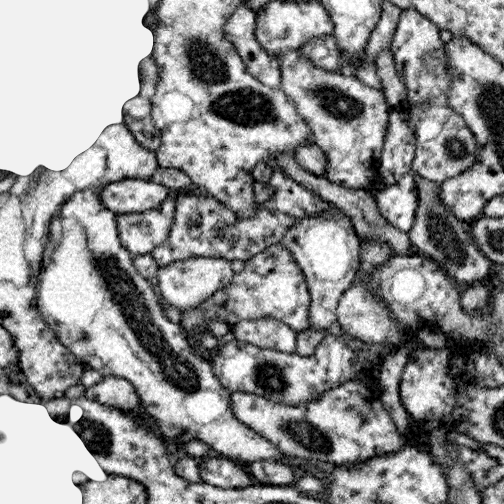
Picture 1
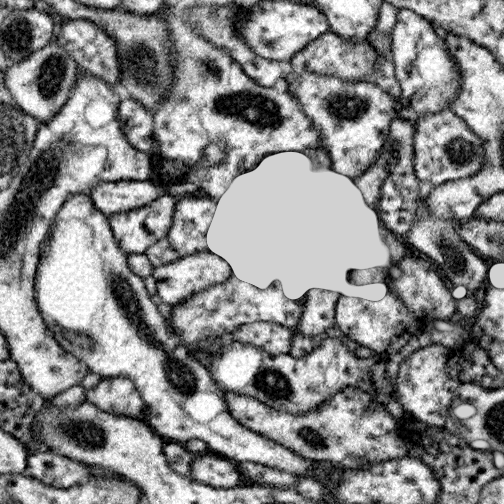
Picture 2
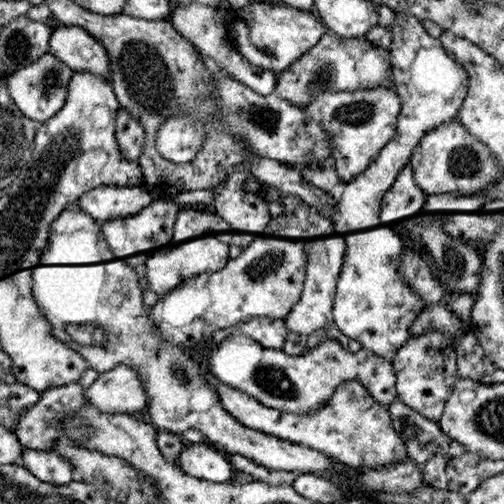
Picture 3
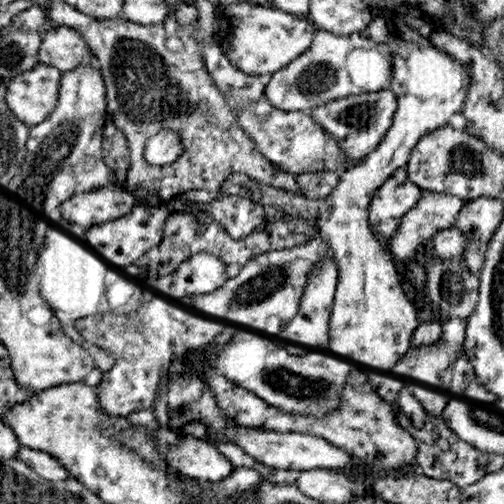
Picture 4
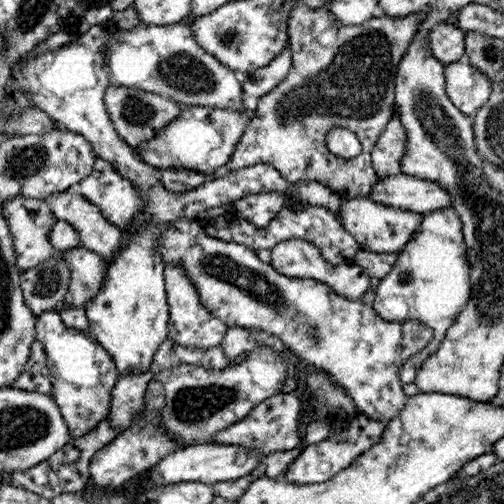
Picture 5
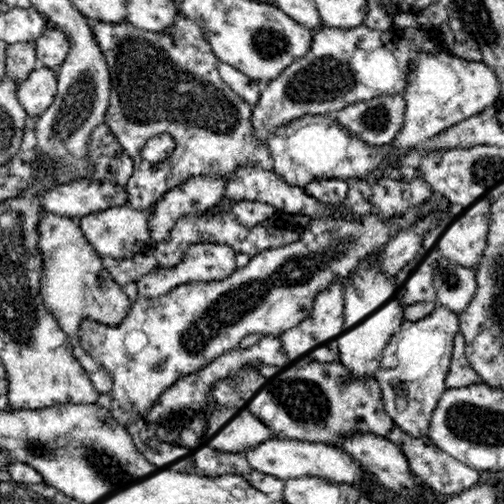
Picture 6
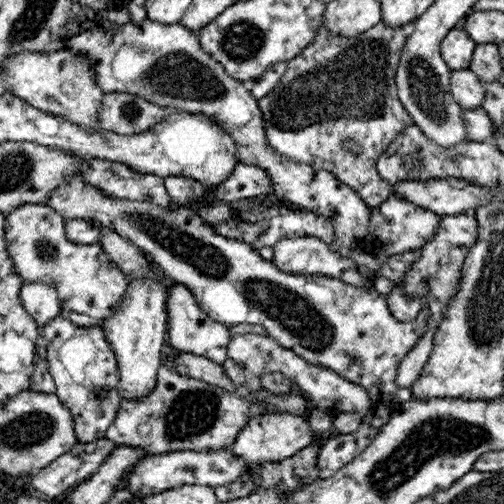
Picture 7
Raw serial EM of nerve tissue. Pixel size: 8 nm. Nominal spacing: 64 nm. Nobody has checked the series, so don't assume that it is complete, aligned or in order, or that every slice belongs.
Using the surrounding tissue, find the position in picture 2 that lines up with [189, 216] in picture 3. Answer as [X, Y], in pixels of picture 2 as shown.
[187, 206]

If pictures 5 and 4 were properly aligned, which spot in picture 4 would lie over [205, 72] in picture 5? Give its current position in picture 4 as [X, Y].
[294, 80]

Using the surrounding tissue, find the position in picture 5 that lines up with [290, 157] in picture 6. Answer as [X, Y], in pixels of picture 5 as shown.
[217, 152]

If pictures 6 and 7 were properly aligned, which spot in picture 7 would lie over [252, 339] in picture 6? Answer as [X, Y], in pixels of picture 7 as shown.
[257, 332]

